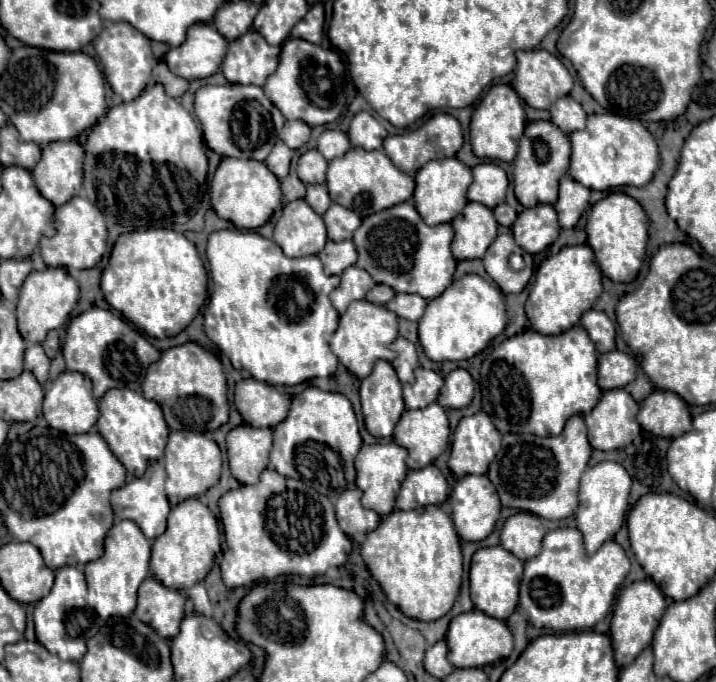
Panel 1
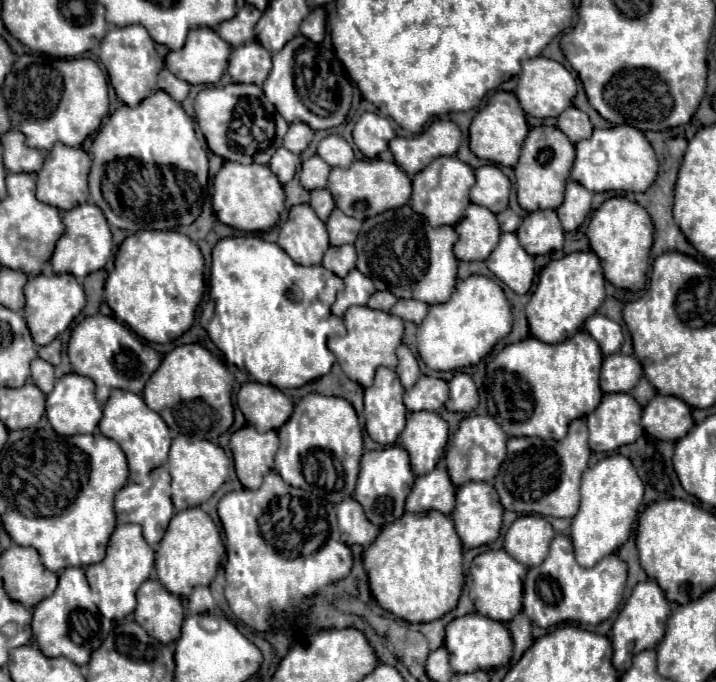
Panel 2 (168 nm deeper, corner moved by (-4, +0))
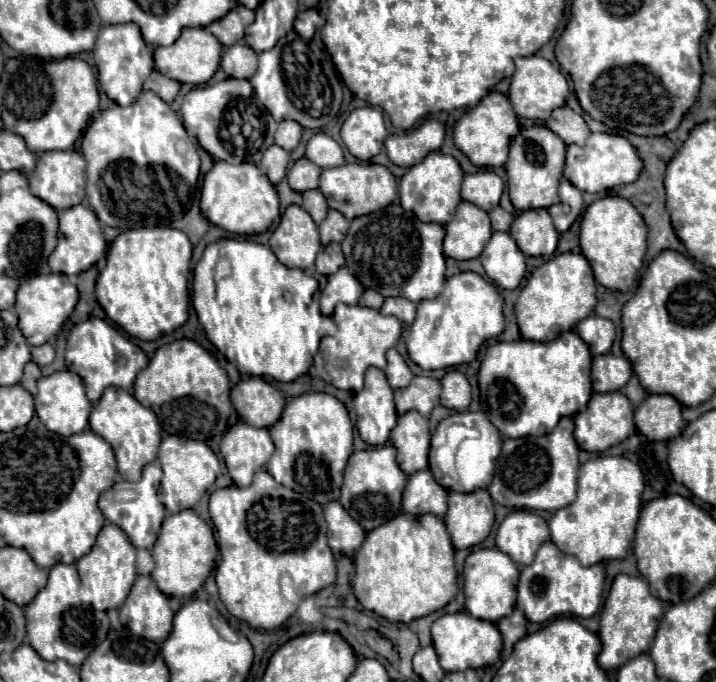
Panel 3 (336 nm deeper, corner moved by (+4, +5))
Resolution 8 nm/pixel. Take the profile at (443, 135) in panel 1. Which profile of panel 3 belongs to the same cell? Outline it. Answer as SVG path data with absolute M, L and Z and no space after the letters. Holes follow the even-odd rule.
M426 119L420 127L402 133L390 135L384 141L388 159L398 167L412 167L424 159L424 155L438 151L444 143L444 125L436 119Z

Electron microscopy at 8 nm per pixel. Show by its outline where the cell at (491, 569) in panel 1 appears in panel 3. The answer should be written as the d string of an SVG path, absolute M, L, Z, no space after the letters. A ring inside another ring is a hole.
M498 547L472 551L464 563L466 611L472 617L486 619L492 623L510 615L514 609L514 603L516 603L516 579L518 579L518 575L520 575L518 565L506 553L502 553Z

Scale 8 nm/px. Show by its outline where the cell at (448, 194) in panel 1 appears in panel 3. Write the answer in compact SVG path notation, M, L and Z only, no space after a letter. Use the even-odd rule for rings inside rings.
M440 151L428 153L422 163L418 163L416 167L410 167L402 175L400 205L406 211L412 211L420 221L436 221L436 223L446 225L452 219L458 203L462 201L460 199L462 177L464 177L464 173L460 169L460 163L452 155L444 155Z

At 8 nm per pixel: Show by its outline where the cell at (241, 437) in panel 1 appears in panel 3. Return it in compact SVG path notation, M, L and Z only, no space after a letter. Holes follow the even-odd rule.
M244 421L230 427L220 443L220 453L228 473L238 487L248 487L258 469L262 469L274 451L268 429L256 429Z

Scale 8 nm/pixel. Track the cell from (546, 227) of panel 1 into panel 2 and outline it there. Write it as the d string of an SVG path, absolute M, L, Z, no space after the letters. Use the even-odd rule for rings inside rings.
M536 210L528 214L516 236L530 256L562 252L564 230L554 210Z

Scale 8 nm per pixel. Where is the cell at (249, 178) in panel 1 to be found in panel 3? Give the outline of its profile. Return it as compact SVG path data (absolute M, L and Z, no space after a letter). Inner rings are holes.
M216 161L214 167L204 177L200 207L210 223L238 235L264 233L280 215L274 185L268 183L264 171L260 171L260 167L256 167L254 163L230 165L224 161Z

